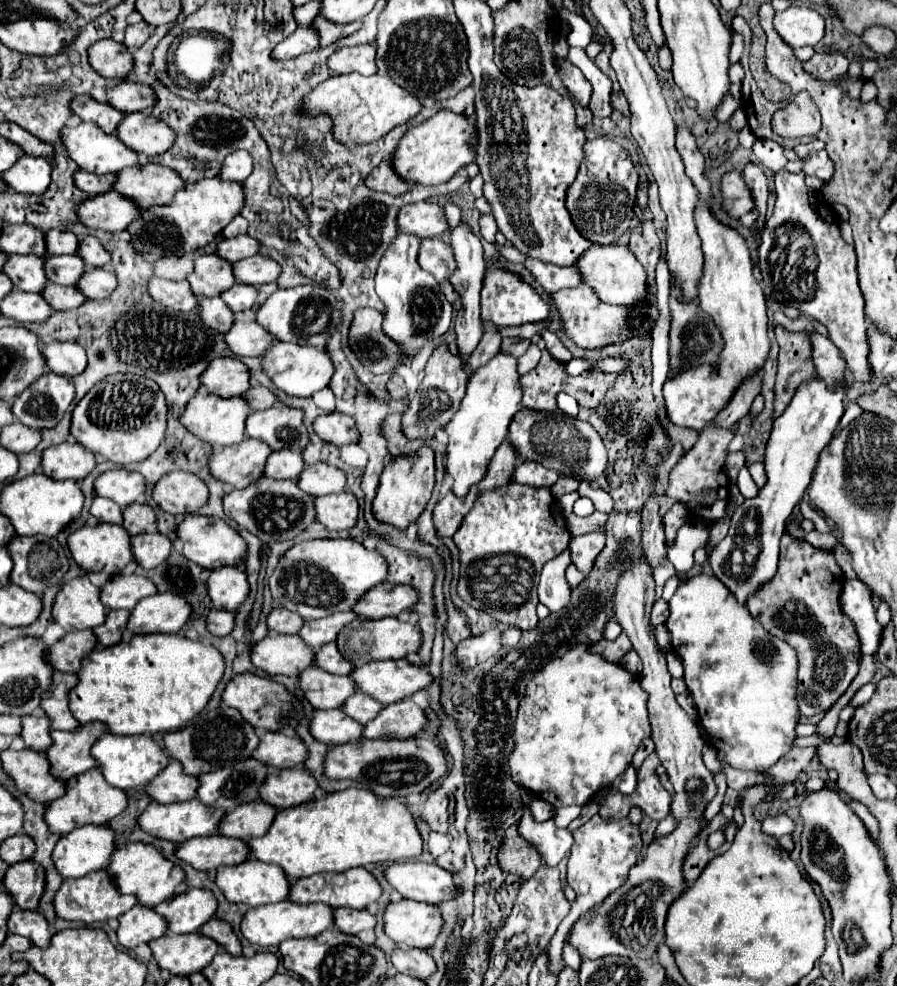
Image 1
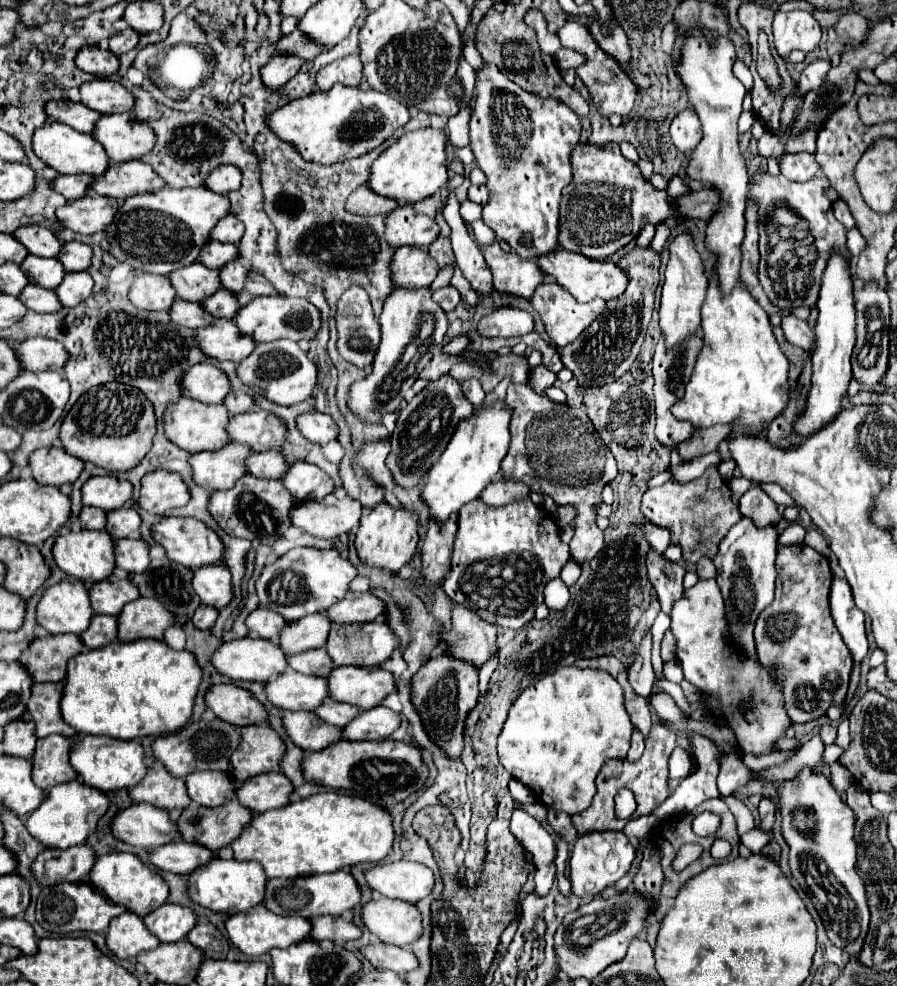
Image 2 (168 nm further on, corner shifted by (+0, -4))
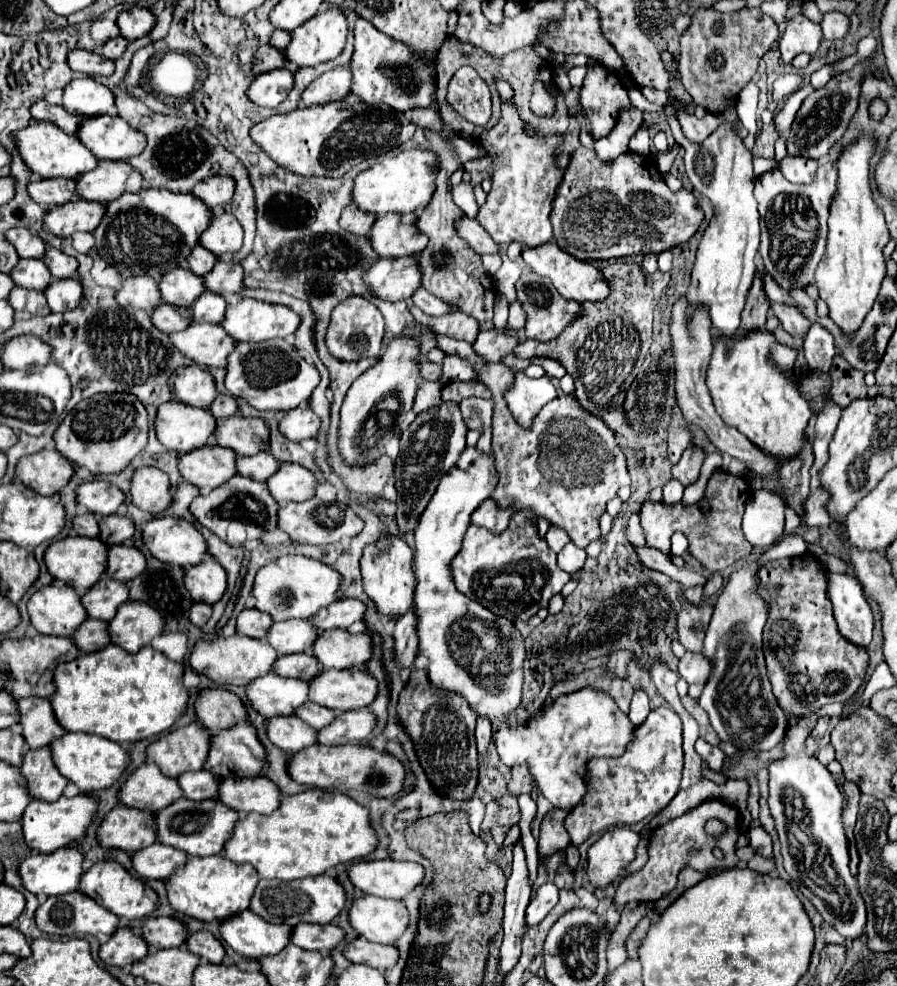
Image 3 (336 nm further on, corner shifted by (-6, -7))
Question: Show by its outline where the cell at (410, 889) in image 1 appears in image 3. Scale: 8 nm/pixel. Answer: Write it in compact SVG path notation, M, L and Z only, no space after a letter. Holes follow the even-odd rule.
M368 860L356 862L348 876L358 890L380 898L402 900L424 882L424 868L414 862L398 860Z

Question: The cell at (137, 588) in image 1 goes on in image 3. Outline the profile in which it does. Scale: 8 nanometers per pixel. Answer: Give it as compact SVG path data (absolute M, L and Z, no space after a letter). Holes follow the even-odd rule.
M102 576L84 596L82 604L88 610L88 618L98 618L110 622L122 602L130 600L130 590L124 582L112 580L110 576Z

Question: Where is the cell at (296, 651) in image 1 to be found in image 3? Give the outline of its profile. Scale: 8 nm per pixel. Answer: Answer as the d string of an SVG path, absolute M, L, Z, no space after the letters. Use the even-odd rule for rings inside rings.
M230 636L230 638L216 638L210 642L198 642L190 656L190 666L198 672L208 676L210 680L226 686L248 686L254 678L260 678L272 672L276 662L274 648L266 640L254 640L248 636Z

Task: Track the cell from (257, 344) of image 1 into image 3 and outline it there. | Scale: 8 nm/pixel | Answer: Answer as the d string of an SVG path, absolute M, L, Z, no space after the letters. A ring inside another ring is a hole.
M192 324L184 332L170 334L170 340L186 358L192 358L200 366L226 368L228 356L236 348L236 340L220 324Z

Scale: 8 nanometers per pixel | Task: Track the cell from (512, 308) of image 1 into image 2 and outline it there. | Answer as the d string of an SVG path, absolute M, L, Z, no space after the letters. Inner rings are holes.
M504 307L484 315L478 323L478 333L482 337L522 337L534 329L532 317L526 311Z

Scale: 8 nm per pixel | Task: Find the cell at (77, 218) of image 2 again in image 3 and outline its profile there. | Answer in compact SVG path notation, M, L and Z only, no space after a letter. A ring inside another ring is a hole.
M74 198L62 206L54 206L48 210L44 218L44 226L56 234L68 238L70 234L78 232L74 228L84 228L82 232L94 232L102 216L106 214L106 206L100 202L84 202L82 198Z

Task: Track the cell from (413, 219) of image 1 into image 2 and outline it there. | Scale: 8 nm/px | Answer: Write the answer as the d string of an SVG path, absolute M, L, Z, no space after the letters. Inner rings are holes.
M410 205L396 207L384 217L384 239L394 249L402 245L428 247L438 233L440 227L436 221L428 215L416 213Z

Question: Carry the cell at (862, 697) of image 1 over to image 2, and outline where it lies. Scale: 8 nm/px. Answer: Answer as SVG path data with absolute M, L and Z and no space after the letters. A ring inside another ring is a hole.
M848 717L845 720L842 720L837 728L837 737L835 744L842 747L845 751L848 749L850 744L850 730L849 730L849 721Z

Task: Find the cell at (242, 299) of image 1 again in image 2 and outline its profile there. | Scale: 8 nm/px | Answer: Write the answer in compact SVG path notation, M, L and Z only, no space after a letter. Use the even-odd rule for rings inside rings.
M220 289L220 291L212 293L208 299L204 299L202 307L204 307L204 311L208 311L214 319L220 319L220 317L224 317L224 319L234 319L234 317L236 317L236 309L240 309L240 303L238 303L238 299L236 299L234 293Z

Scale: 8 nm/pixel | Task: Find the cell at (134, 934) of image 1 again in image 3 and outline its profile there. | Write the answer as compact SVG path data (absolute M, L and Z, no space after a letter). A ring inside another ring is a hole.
M128 926L118 928L106 944L100 948L100 958L106 966L128 966L142 960L148 954L148 944L142 936L136 936Z

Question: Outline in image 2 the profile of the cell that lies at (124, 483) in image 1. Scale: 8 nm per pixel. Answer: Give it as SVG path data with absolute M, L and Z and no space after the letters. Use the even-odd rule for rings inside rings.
M90 477L82 485L82 503L104 511L120 509L132 497L132 485L120 477Z

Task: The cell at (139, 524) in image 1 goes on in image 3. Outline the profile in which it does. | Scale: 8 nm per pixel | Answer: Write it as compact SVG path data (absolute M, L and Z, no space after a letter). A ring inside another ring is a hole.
M128 516L100 518L100 540L106 544L122 544L134 536L134 522Z

